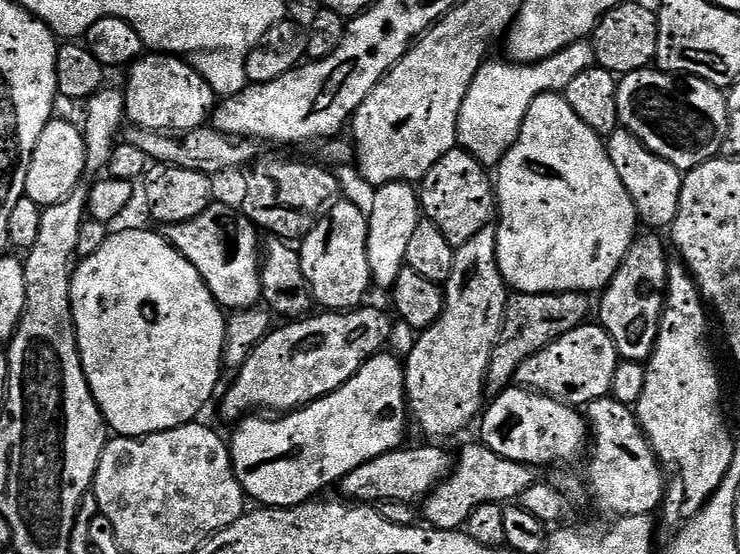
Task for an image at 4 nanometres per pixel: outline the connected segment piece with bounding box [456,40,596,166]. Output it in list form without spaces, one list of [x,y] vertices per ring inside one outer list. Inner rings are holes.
[[[579,40],[536,64],[503,63],[486,62],[480,67],[474,82],[470,82],[470,90],[466,90],[456,127],[459,147],[485,166],[499,165],[502,157],[510,150],[522,130],[530,102],[547,92],[562,94],[566,86],[570,86],[570,82],[582,74],[582,70],[594,67],[596,55],[588,40]]]

